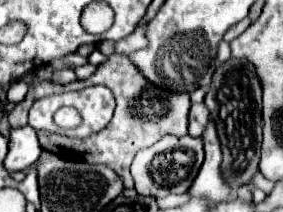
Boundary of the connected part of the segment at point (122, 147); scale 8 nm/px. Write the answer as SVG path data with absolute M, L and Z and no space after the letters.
M110 55L110 59L102 63L90 79L70 83L70 91L84 89L90 85L106 85L116 97L116 113L112 121L108 123L108 127L104 127L102 133L94 133L88 139L68 139L62 135L38 131L40 145L42 149L50 153L58 153L58 149L66 149L66 151L82 155L82 159L88 163L104 163L112 167L116 173L120 173L126 189L132 189L134 181L130 175L130 165L134 161L134 155L140 149L152 147L164 135L170 135L170 133L186 135L188 133L190 97L186 93L170 93L170 91L164 91L152 85L128 57L116 57L116 55Z

